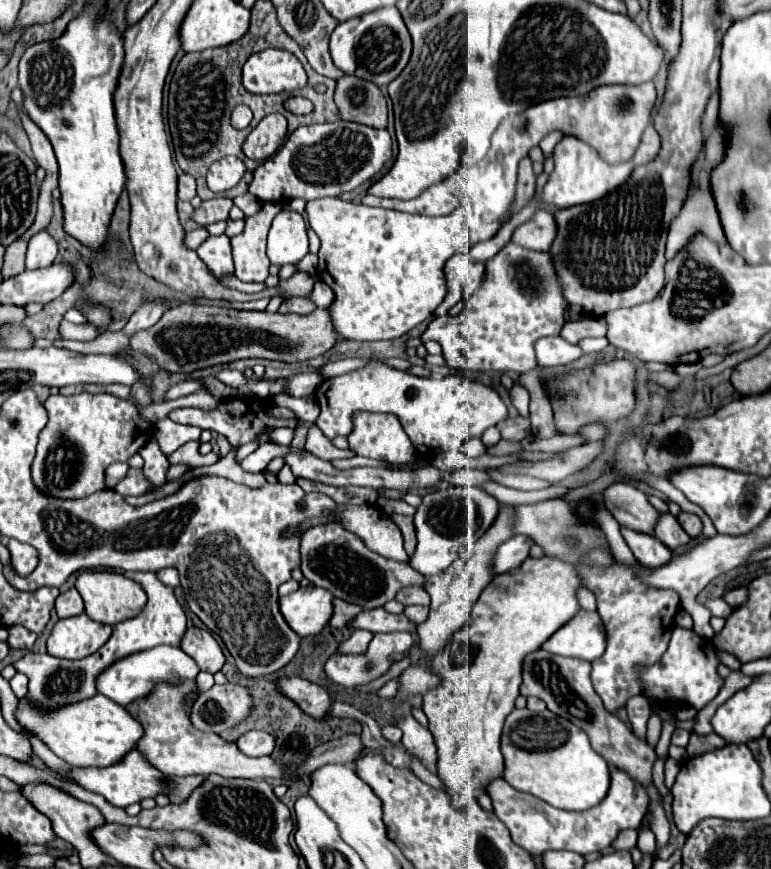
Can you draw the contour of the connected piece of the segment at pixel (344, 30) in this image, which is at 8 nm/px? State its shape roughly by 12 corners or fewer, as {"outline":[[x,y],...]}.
{"outline":[[399,9],[339,23],[331,57],[379,87],[399,77],[411,35]]}

